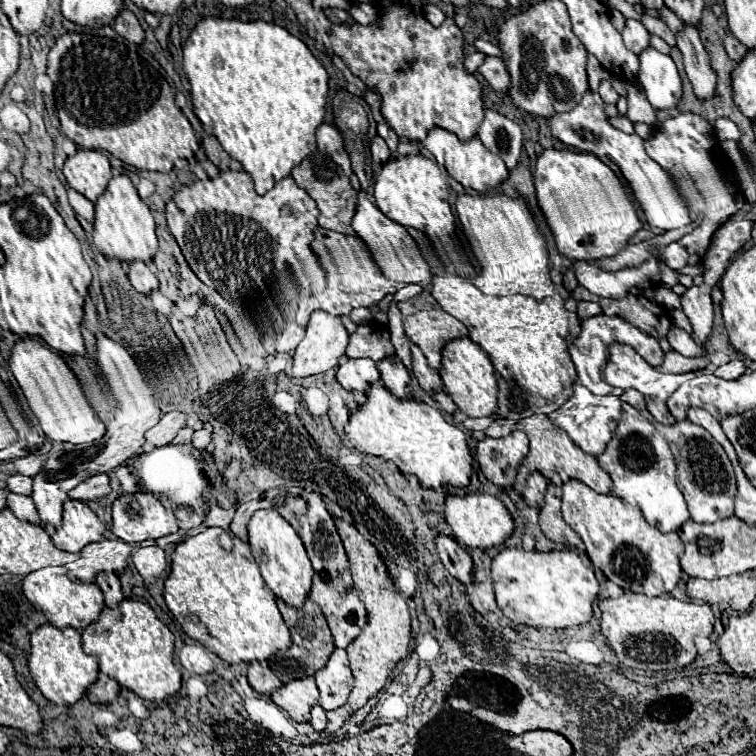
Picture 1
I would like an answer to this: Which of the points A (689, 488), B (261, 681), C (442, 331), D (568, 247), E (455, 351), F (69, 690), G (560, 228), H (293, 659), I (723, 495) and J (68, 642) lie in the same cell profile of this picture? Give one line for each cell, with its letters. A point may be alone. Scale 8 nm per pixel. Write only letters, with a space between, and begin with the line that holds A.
A I
B
C
D G
E
F J
H

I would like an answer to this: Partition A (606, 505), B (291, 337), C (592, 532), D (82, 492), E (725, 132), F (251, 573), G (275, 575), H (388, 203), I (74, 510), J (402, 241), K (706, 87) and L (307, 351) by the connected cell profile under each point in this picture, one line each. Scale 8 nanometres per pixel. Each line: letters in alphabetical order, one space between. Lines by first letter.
A C
B
D
E
F
G
H
I
J
K
L

